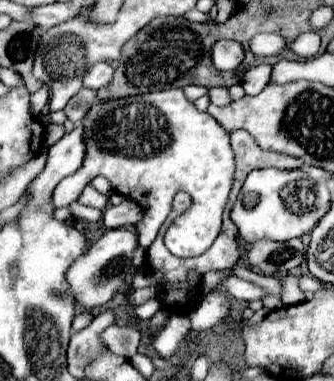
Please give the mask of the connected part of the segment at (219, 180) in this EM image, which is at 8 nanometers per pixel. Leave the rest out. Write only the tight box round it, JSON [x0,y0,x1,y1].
[51,88,235,258]

